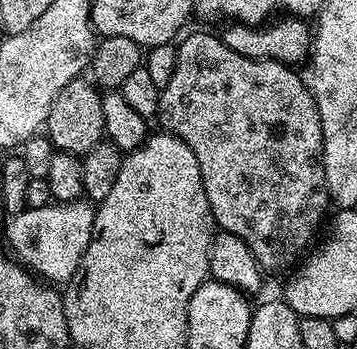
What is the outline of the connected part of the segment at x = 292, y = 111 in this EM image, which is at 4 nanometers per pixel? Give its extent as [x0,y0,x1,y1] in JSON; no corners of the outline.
[158,31,330,272]

